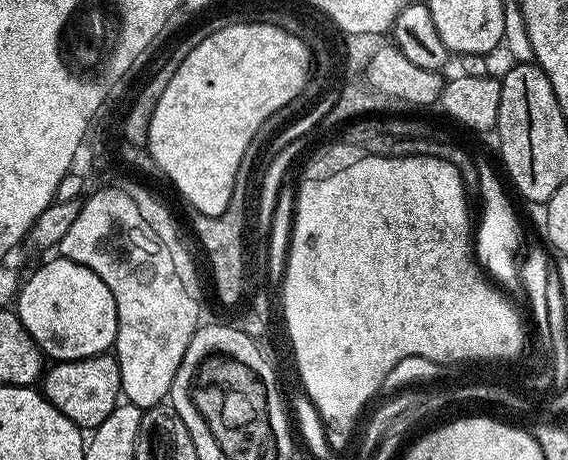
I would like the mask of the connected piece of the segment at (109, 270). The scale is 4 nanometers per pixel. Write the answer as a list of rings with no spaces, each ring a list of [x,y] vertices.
[[[98,187],[83,200],[80,215],[76,215],[68,235],[60,239],[57,247],[61,256],[100,275],[100,279],[104,279],[112,291],[112,299],[116,299],[116,311],[122,318],[118,322],[118,337],[113,343],[120,367],[122,397],[143,411],[151,409],[153,405],[163,404],[169,398],[176,371],[180,371],[180,363],[184,359],[184,351],[188,351],[188,343],[192,343],[194,333],[200,327],[199,302],[190,299],[183,290],[183,284],[172,267],[171,256],[154,234],[154,228],[153,224],[144,221],[139,210],[122,193],[104,193]]]

